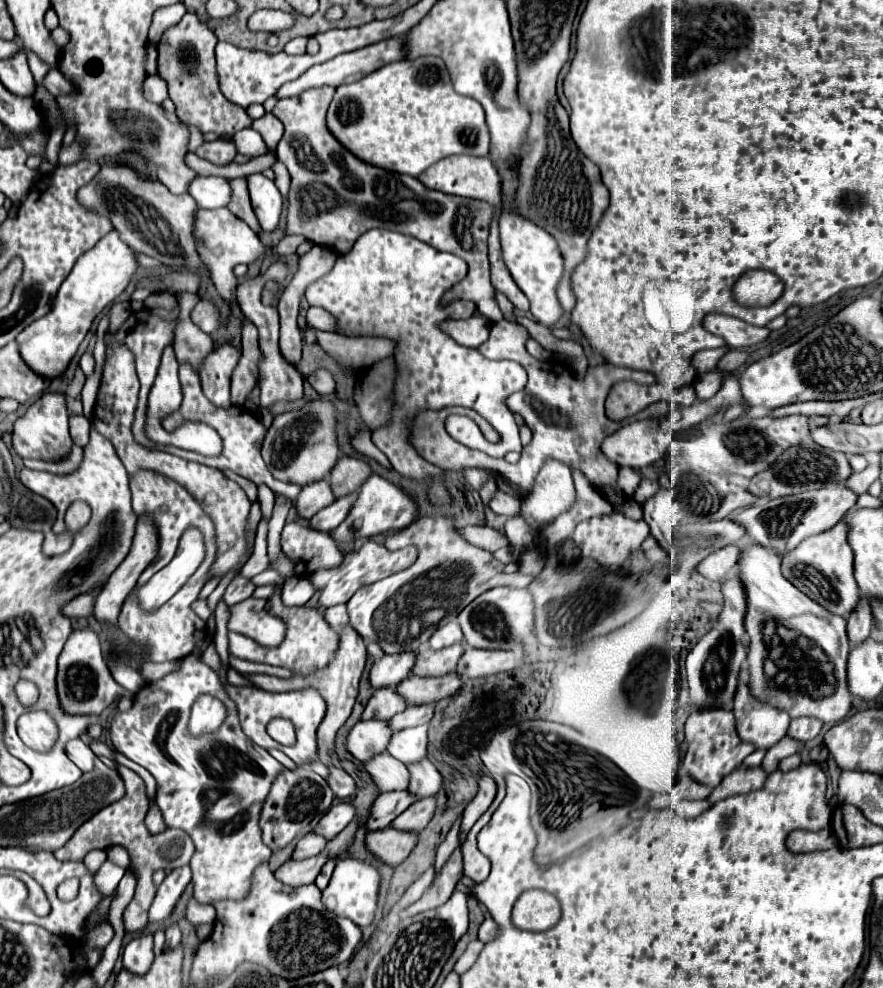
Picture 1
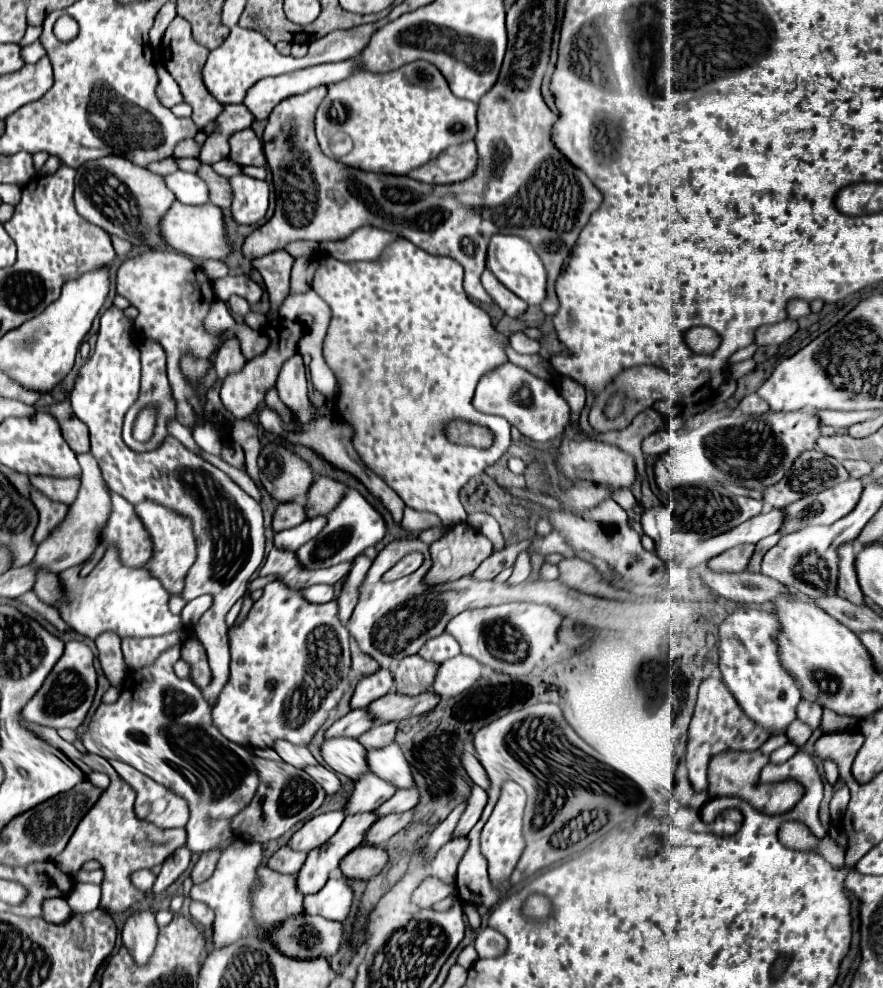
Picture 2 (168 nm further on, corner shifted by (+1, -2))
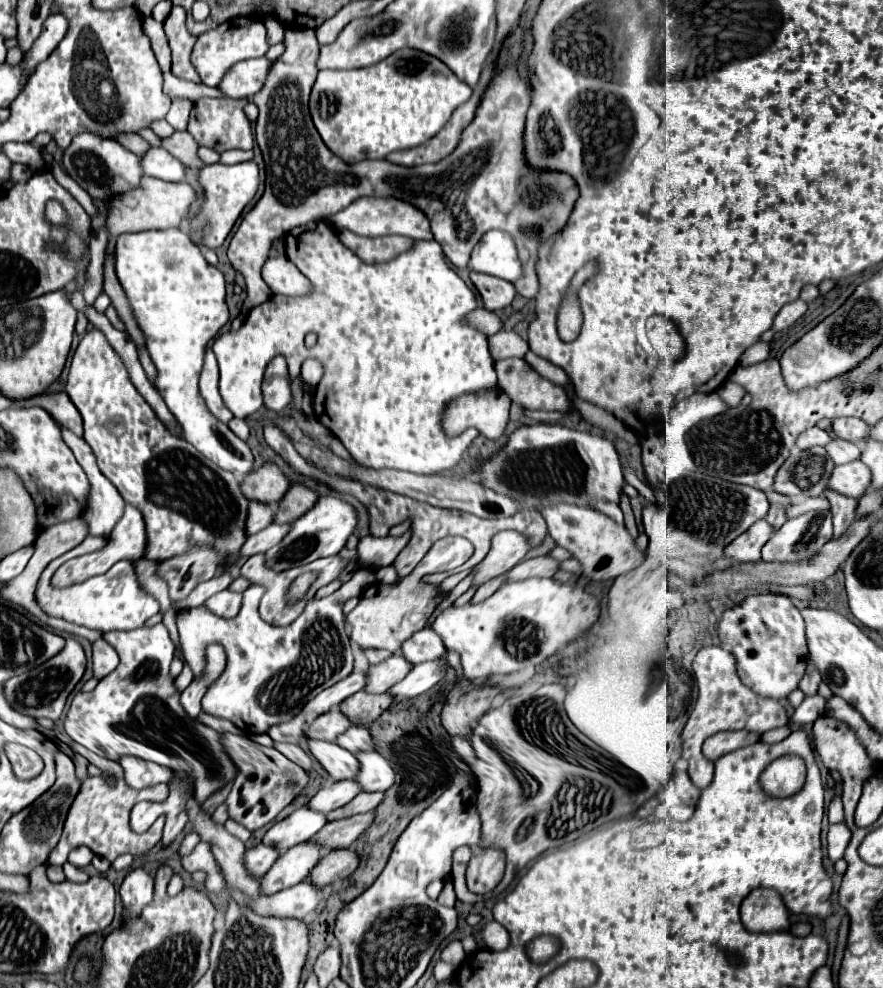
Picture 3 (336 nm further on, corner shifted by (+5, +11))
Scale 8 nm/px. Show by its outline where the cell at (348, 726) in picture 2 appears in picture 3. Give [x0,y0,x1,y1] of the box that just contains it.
[306,707,348,741]

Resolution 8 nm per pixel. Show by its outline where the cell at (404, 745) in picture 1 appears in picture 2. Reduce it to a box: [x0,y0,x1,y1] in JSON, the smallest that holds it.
[368,742,414,788]

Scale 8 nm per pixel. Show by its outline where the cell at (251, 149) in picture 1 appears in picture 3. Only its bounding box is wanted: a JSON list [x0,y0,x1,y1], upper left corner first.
[188,99,254,153]

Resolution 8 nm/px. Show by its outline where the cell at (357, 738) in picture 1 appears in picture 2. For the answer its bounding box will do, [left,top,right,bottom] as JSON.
[322,736,368,780]

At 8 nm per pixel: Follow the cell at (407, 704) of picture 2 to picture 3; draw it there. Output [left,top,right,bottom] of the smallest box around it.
[340,691,392,727]

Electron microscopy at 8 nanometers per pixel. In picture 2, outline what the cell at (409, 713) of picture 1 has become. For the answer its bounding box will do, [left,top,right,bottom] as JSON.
[358,722,398,750]

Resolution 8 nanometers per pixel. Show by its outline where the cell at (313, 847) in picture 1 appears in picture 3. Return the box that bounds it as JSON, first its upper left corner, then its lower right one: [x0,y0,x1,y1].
[244,843,278,879]

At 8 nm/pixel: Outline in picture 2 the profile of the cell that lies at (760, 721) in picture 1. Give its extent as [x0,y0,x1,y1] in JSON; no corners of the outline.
[720,608,800,732]

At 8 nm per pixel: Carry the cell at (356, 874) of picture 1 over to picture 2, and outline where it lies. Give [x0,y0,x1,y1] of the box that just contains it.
[304,870,354,922]

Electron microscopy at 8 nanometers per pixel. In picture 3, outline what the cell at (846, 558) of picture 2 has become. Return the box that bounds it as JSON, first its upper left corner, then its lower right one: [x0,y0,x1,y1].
[824,487,858,537]

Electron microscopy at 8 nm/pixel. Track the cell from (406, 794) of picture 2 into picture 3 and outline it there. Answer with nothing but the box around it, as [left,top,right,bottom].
[326,793,384,821]

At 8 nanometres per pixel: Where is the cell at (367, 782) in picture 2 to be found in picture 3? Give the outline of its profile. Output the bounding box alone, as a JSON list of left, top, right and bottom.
[308,779,360,813]

